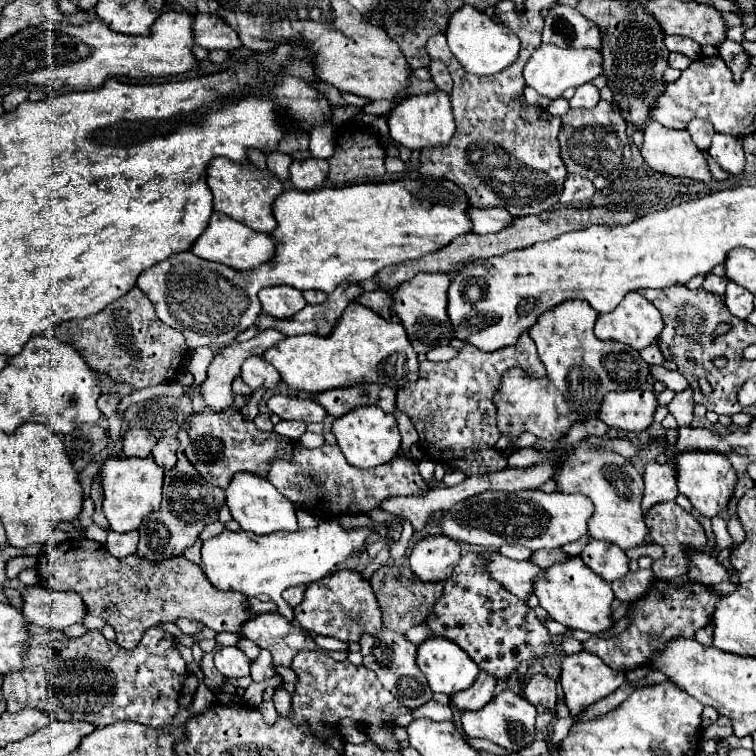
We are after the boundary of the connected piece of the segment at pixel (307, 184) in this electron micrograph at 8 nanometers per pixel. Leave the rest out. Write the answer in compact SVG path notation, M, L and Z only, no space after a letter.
M294 159L290 165L290 179L300 191L320 189L328 177L328 161L322 159Z

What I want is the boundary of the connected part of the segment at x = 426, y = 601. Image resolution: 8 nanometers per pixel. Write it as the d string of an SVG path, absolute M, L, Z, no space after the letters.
M402 565L398 567L380 567L372 577L370 583L378 593L378 601L384 611L384 627L396 633L406 633L412 625L424 623L426 613L430 613L434 601L442 595L442 583L424 583L414 573Z

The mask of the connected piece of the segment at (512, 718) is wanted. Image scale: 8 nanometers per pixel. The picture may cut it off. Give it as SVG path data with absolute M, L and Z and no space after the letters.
M502 691L500 695L496 695L490 705L484 705L480 711L474 713L462 713L462 729L466 731L468 737L478 737L478 739L488 739L500 747L504 747L510 753L520 753L520 749L532 745L536 741L536 707L512 693L512 691Z

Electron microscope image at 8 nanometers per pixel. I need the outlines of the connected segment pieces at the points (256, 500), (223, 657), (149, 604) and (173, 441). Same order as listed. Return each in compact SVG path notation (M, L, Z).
M240 473L230 481L230 487L226 489L226 505L230 507L230 513L234 521L240 523L244 531L252 531L256 535L268 535L274 531L296 531L296 507L290 499L286 499L268 479L252 475L252 473Z
M236 647L218 649L214 653L214 665L228 679L250 675L250 659Z
M68 539L64 543L44 547L38 555L36 569L42 585L54 591L76 591L82 595L90 613L102 617L116 631L116 643L124 649L134 649L144 631L162 623L190 617L202 621L214 631L240 633L242 625L256 617L248 607L248 597L234 591L220 591L210 581L200 565L190 563L184 557L174 561L162 561L150 565L150 561L138 561L136 555L116 559L102 543L82 539Z
M164 437L152 449L152 457L156 459L156 463L160 467L164 467L166 471L170 471L170 469L176 467L176 461L178 461L176 451L178 451L178 447L180 447L180 441L176 437Z

